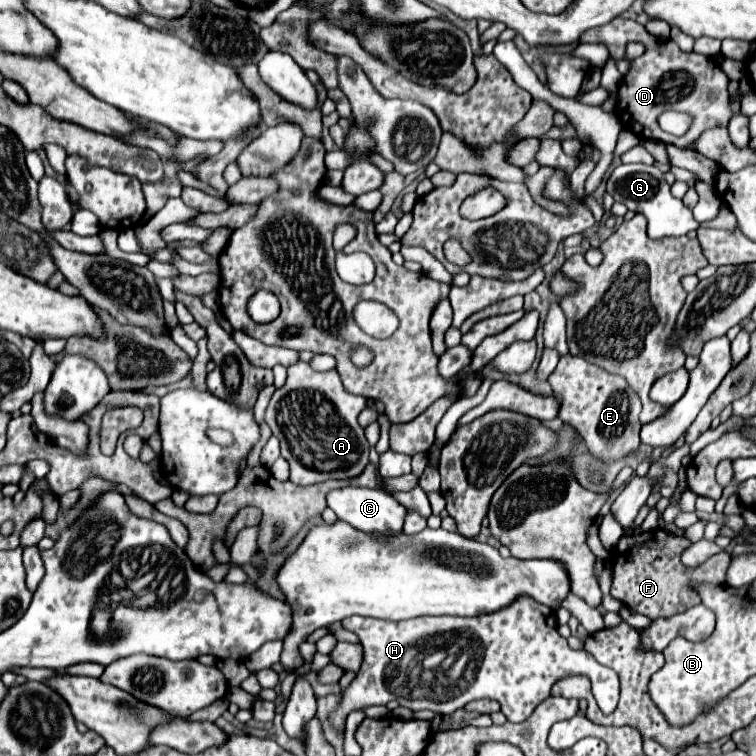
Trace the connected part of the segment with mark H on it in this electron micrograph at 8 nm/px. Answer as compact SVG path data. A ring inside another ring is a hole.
M517 598L513 606L505 606L505 610L497 610L493 614L479 614L477 618L461 618L461 616L421 616L411 618L405 622L387 622L377 618L365 618L365 616L349 616L343 622L343 628L349 632L355 632L361 638L361 646L365 650L363 664L355 676L355 680L343 690L341 704L329 714L329 722L337 732L345 732L345 720L353 710L363 710L377 704L387 704L389 700L397 700L399 706L405 706L409 710L433 710L437 714L453 714L455 710L463 708L467 702L477 698L493 698L501 704L501 712L507 716L509 722L523 722L531 716L531 712L549 698L551 686L569 674L585 674L595 684L595 696L601 704L603 714L611 714L619 700L619 678L613 670L601 666L595 662L595 658L583 650L571 650L567 640L557 634L557 620L555 610L541 606L539 602L533 602L533 598ZM447 646L459 646L461 652L465 652L467 668L463 670L461 678L455 686L443 686L443 684L425 684L421 682L423 674L423 658L427 654L437 652L439 648Z

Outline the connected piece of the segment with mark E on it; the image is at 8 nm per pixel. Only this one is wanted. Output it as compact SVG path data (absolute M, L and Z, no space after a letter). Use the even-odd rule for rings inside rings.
M563 356L549 376L553 392L561 400L559 418L573 426L587 442L591 454L601 462L611 462L639 448L639 412L641 400L629 390L625 378L609 374L601 366L593 366L579 356Z

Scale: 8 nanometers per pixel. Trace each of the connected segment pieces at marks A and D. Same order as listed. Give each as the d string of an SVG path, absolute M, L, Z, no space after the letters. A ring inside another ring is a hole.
M297 362L287 368L287 380L271 396L271 402L265 412L265 422L271 428L273 436L277 436L281 442L281 456L289 462L289 480L293 484L307 486L307 484L325 482L329 478L349 480L349 478L357 478L357 474L365 470L365 464L369 464L369 442L365 438L363 428L357 422L357 416L365 406L367 406L367 398L349 394L343 388L337 370L315 372L307 362ZM291 416L303 416L303 420L291 424Z
M613 18L609 24L601 28L587 30L581 36L581 42L601 42L609 48L613 58L623 58L625 44L629 40L643 42L647 46L645 56L631 60L631 70L623 78L623 86L619 86L619 114L621 122L627 130L633 130L633 134L641 138L651 138L667 144L675 144L677 148L695 148L695 140L709 128L725 126L731 120L731 106L729 106L729 94L727 84L729 78L719 68L715 58L697 54L697 52L683 52L673 40L661 40L649 34L641 24L625 18ZM663 110L679 110L691 114L693 126L689 132L681 138L675 138L667 132L663 132L657 124L657 116Z

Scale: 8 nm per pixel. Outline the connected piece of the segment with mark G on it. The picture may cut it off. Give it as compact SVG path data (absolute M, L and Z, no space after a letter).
M645 164L617 166L607 180L607 192L615 198L615 202L621 202L629 210L647 216L649 238L665 238L665 236L677 238L699 228L699 222L693 218L693 212L671 194L671 186L665 182L665 174L657 166L645 166Z

